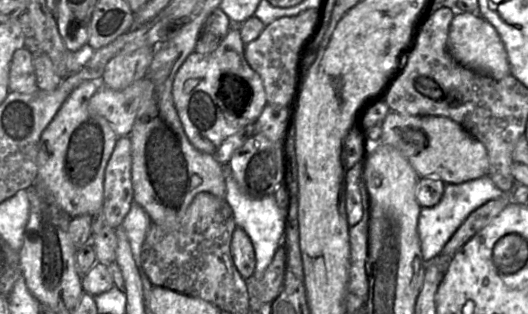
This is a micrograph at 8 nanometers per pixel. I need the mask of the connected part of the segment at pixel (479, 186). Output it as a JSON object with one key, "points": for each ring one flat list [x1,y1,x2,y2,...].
{"points":[[488,175,460,184,446,184,440,202,433,207,421,209,418,234,424,261,428,263,441,253,450,238,473,211,488,201,502,197,503,194,506,193,500,190]]}

